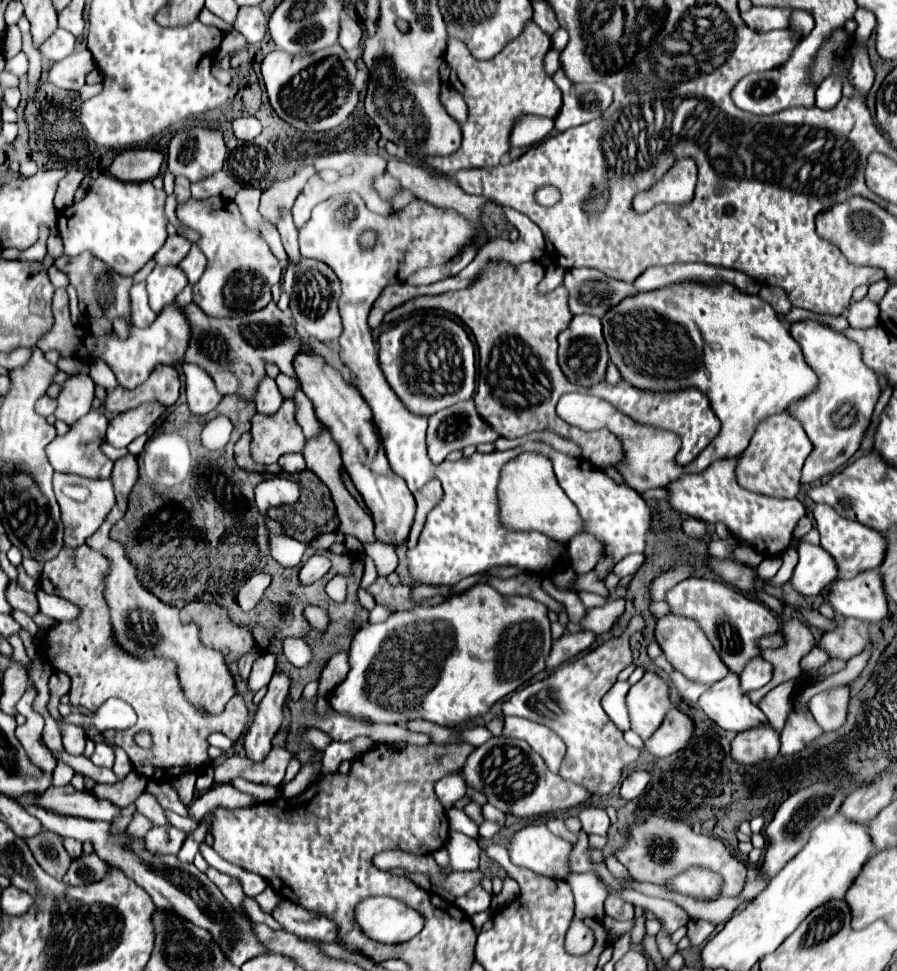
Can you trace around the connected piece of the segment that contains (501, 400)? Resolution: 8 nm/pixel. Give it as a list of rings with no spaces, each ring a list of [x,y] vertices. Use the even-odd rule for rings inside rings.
[[[489,260],[487,266],[477,274],[477,280],[469,288],[453,290],[453,292],[443,292],[443,294],[437,294],[437,296],[419,296],[415,300],[409,300],[409,302],[389,310],[385,314],[385,322],[391,324],[397,318],[401,318],[405,314],[411,314],[413,310],[419,310],[419,308],[441,308],[441,310],[457,314],[471,328],[471,332],[473,332],[473,336],[477,340],[477,346],[479,346],[479,384],[477,384],[477,392],[473,396],[477,412],[479,412],[479,416],[487,424],[493,426],[493,430],[499,436],[503,436],[503,438],[519,438],[519,436],[523,436],[527,432],[533,432],[533,430],[551,428],[557,434],[575,440],[583,448],[583,456],[589,462],[593,462],[595,466],[617,466],[617,464],[623,464],[625,450],[623,450],[621,440],[613,432],[609,432],[609,430],[581,432],[575,426],[567,426],[565,420],[561,420],[555,414],[555,404],[557,404],[557,398],[561,394],[565,394],[565,392],[579,392],[579,386],[571,384],[565,378],[565,374],[561,372],[557,358],[557,337],[561,330],[568,328],[571,320],[573,320],[573,314],[569,310],[569,292],[563,286],[559,286],[553,292],[547,292],[547,294],[537,292],[537,284],[543,280],[543,276],[545,276],[545,268],[539,262],[525,262],[525,264],[513,267],[505,260]],[[533,356],[539,360],[539,364],[543,368],[543,374],[549,380],[549,390],[525,390],[523,388],[523,376],[519,372],[527,368],[525,364],[531,362]]]

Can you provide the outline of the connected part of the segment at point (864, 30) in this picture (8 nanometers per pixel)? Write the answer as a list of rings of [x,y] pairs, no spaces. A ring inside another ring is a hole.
[[[859,8],[855,12],[855,22],[857,22],[857,30],[855,30],[855,38],[867,42],[867,38],[871,36],[873,28],[875,28],[875,16],[869,10]]]

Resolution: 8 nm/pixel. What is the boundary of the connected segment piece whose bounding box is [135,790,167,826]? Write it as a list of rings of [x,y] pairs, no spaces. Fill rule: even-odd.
[[[147,790],[141,792],[141,796],[135,800],[135,806],[137,806],[137,810],[139,810],[141,814],[145,814],[155,826],[167,824],[167,818],[165,818],[165,814],[163,814],[157,798],[155,798],[151,792],[147,792]]]

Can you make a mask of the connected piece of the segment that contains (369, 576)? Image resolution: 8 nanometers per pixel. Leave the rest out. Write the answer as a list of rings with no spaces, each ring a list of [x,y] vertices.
[[[363,558],[365,562],[365,574],[363,574],[363,580],[361,580],[361,586],[367,588],[375,578],[377,578],[377,570],[375,570],[375,564],[371,558]]]

